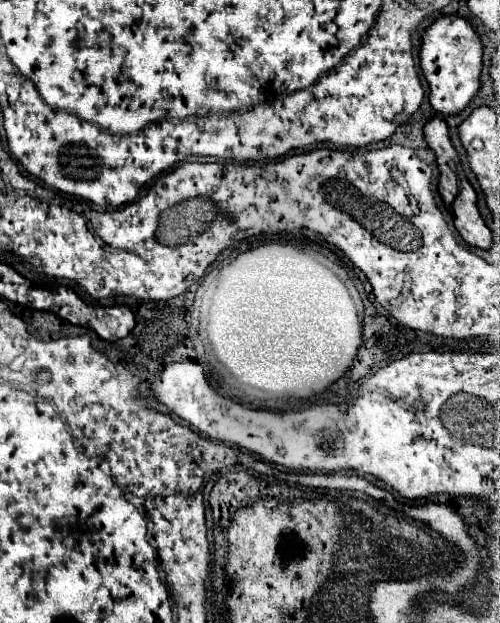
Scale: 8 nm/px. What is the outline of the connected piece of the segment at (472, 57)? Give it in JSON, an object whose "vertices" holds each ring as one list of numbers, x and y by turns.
{"vertices":[[440,17,424,31,420,67,430,87,430,103,438,113,456,115,476,97,476,93,480,91,480,73,484,65,482,55,484,47,478,33,462,17]]}

